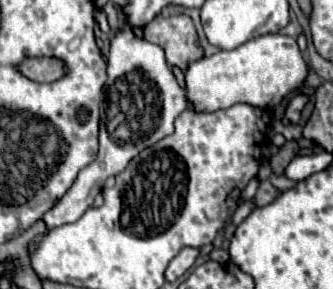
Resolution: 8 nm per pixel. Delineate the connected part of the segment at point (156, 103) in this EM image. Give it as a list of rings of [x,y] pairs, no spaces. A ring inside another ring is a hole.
[[[130,28],[118,32],[110,44],[108,56],[108,82],[102,100],[102,124],[100,124],[100,150],[92,164],[88,164],[58,204],[44,214],[46,228],[58,228],[68,222],[76,222],[94,202],[110,176],[120,174],[128,162],[144,148],[170,136],[174,132],[174,120],[188,108],[186,92],[178,86],[172,68],[164,58],[164,50],[132,34]]]

